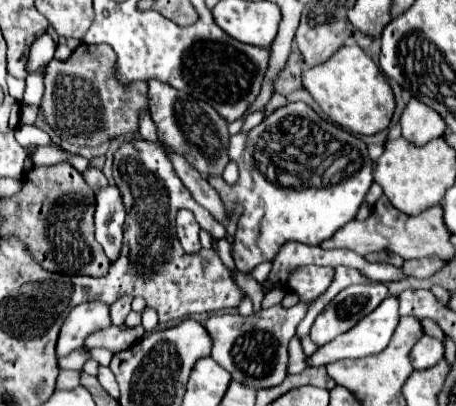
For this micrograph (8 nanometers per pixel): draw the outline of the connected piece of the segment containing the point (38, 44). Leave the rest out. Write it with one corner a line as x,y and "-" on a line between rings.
41,35
30,47
30,52
27,59
27,73
39,73
51,59
55,53
55,43
49,35

